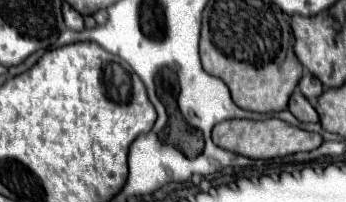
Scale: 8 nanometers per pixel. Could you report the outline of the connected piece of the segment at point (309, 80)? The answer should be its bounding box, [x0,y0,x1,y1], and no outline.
[298,71,324,103]

